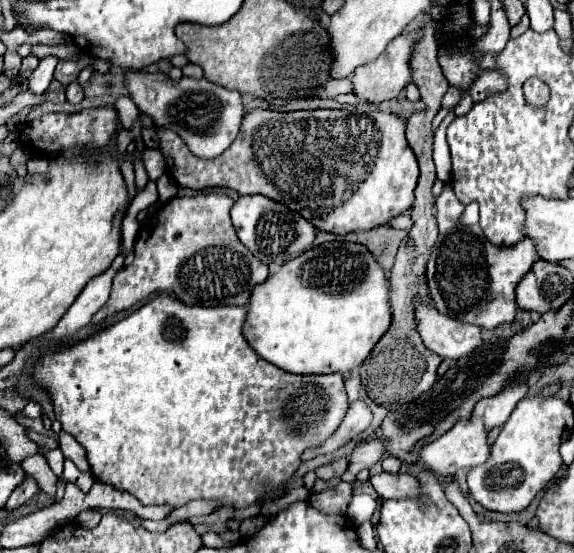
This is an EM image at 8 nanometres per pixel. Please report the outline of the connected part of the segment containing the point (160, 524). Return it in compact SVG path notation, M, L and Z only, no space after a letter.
M132 514L132 517L140 520L141 525L151 532L163 532L173 525L173 523L169 523L165 519L160 521L146 520L138 518L134 514Z

